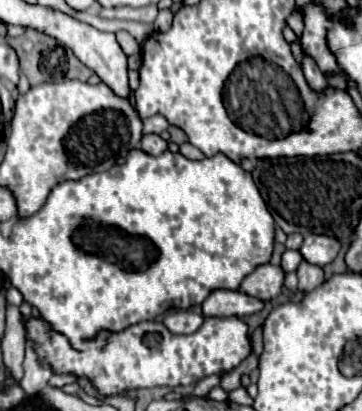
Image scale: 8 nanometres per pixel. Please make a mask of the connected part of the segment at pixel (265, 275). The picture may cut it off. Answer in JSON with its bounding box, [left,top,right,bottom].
[240,265,284,301]

